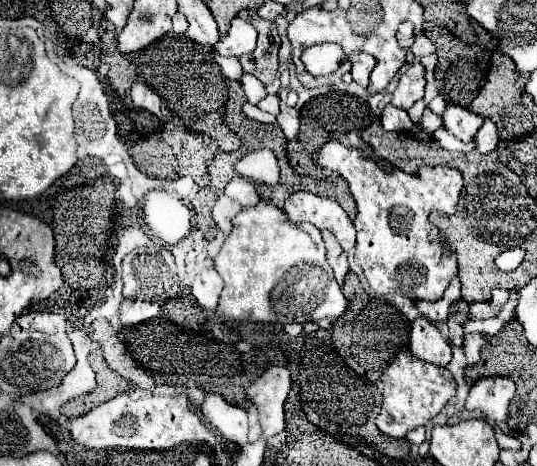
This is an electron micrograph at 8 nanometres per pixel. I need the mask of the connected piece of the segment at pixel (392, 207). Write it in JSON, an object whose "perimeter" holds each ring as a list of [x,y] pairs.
{"perimeter":[[[339,142],[324,144],[317,160],[347,180],[357,202],[357,216],[353,220],[357,230],[355,262],[363,268],[369,286],[377,294],[399,292],[415,300],[439,300],[457,274],[457,258],[439,230],[429,222],[429,214],[457,206],[463,188],[461,172],[445,166],[421,166],[415,174],[401,168],[385,172],[355,148]]]}

